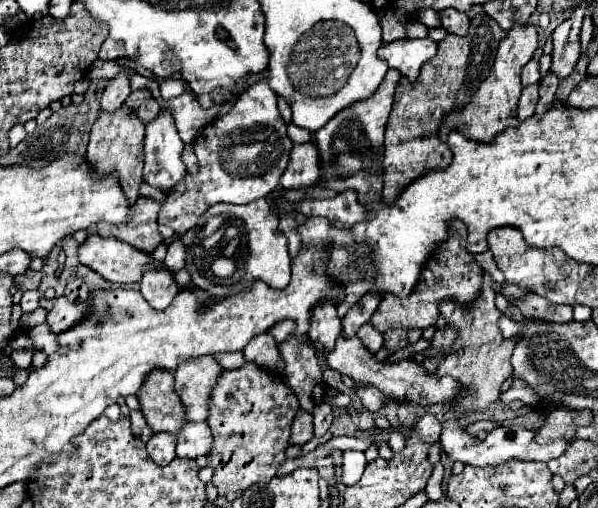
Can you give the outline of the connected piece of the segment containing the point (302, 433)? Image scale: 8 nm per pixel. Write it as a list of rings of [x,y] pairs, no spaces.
[[[299,410],[291,426],[291,446],[303,446],[313,438],[313,416],[305,410]]]

